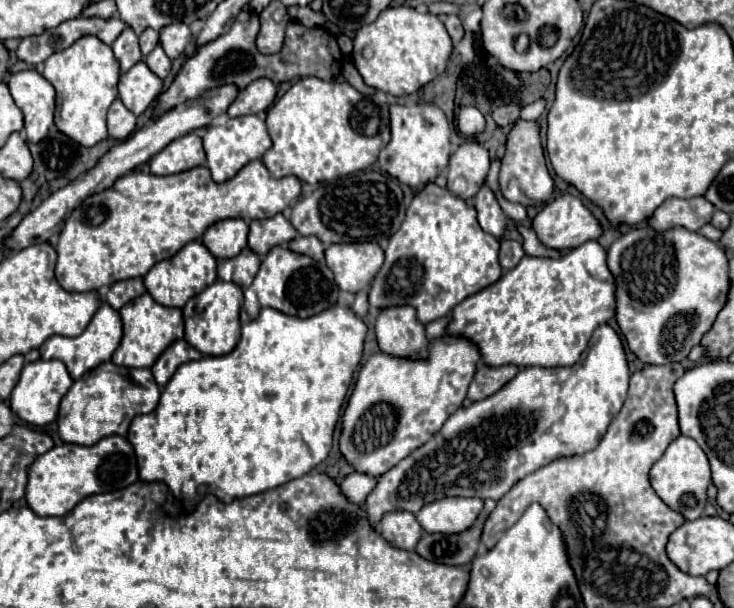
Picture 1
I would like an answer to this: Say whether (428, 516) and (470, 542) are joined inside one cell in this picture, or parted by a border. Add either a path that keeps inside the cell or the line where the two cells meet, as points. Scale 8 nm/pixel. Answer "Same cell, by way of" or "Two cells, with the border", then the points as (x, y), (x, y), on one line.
Two cells, with the border (424, 532), (430, 534), (457, 534), (465, 532), (478, 521), (478, 516), (480, 516), (484, 509), (485, 501)

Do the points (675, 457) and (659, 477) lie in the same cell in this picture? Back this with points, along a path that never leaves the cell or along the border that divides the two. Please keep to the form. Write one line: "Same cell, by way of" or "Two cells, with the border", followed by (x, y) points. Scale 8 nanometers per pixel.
Same cell, by way of (661, 465)

